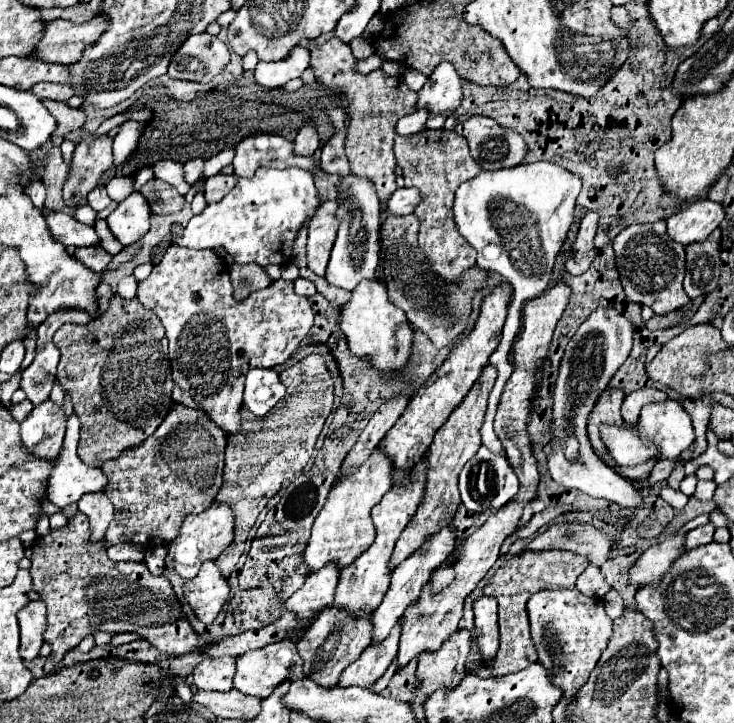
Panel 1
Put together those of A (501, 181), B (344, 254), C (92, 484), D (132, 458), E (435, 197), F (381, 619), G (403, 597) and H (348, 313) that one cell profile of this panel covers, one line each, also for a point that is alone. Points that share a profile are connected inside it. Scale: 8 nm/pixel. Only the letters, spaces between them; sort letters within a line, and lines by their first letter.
A
B
C
D
E
F G
H

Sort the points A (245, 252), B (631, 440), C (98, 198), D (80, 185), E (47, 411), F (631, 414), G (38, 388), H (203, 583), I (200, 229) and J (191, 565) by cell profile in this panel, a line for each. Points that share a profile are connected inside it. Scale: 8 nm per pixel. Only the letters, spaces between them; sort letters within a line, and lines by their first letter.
A I
B
C
D
E
F
G
H
J

